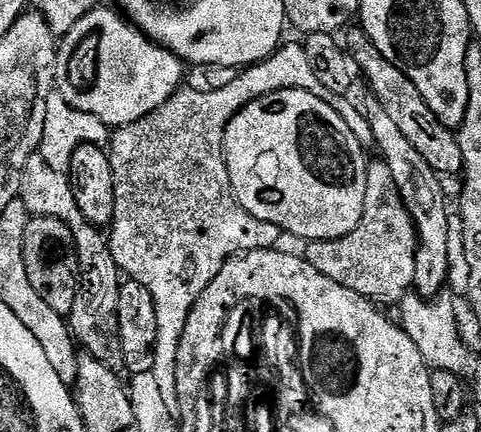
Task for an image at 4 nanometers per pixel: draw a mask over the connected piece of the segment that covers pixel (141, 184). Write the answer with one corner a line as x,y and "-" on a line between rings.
285,42
283,45
277,47
262,62
253,63
243,68
240,76
234,81
230,81
230,85
226,85
226,89
214,89
214,93
198,93
197,91
181,89
175,95
168,98
166,105
154,109
154,113
150,113
146,117
142,117
125,127
117,127
110,135
110,158
112,160
112,168
114,169
114,217
112,218
110,228
110,242
114,261
120,266
121,272
128,279
138,281
142,285
147,285
148,281
142,277
142,249
150,249
150,233
164,233
164,305
154,305
154,310
158,313
158,345
154,353
152,376
154,377
154,381
158,381
158,386
162,397
166,400
166,405
173,409
176,409
179,405
178,391
175,389
175,359
178,357
179,342
182,340
182,333
186,328
187,317
189,317
192,310
196,307
196,302
200,300
200,294
208,288
210,281
214,281
214,277
218,277
222,265
228,262
229,259
237,255
242,255
245,251
267,251
275,248
281,232
278,225
270,225
270,221
258,221
258,217
254,217
246,209
242,209
242,205
236,199
236,194
232,191
230,173
226,165
226,157
224,156
224,134
230,125
230,121
250,101
261,99
263,95
269,95
272,91
281,91
282,89
302,89
303,91
314,93
314,97
326,101
326,105
330,105
330,109
334,109
338,113
338,117
342,117
342,121
346,121
346,125
350,125
350,133
354,133
354,137
358,137
358,141
365,149
375,148
376,145
374,132
370,130
370,121
364,116
364,112
360,110
359,106
353,100
351,103
351,98
348,95
333,93
332,90
326,89
326,85
322,85
322,81
318,81
318,77
314,74
314,69
310,66
309,59
306,58
303,46
299,42
287,43

